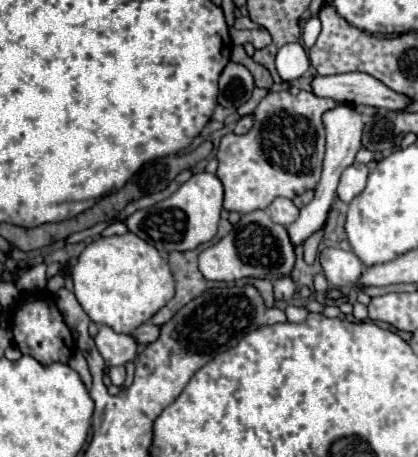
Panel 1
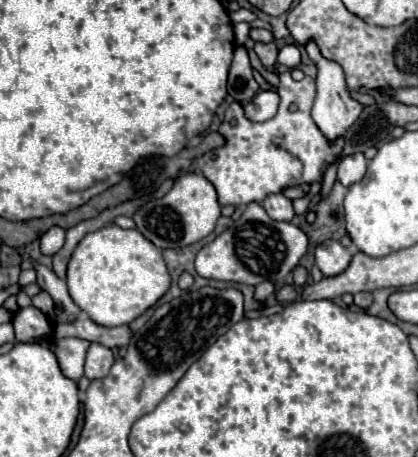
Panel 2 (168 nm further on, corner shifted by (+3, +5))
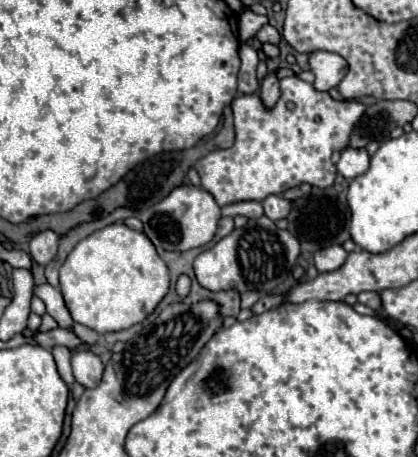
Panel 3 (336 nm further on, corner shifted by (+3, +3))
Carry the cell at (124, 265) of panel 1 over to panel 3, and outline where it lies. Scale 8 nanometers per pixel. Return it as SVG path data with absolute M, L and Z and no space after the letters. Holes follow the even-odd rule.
M112 223L88 235L60 267L60 291L70 317L102 335L142 323L164 299L168 285L168 267L152 241L124 223Z

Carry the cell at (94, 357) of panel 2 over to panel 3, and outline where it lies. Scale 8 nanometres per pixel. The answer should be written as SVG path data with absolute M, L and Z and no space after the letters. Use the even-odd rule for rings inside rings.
M88 349L74 353L72 357L72 369L74 369L74 379L82 387L96 387L102 379L104 365L102 361Z

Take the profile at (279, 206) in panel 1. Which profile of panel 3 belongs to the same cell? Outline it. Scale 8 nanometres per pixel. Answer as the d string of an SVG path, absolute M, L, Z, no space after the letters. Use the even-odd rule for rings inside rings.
M270 195L270 197L266 197L266 199L262 201L262 205L264 205L264 215L270 217L272 221L284 219L284 217L288 217L288 213L290 213L290 201L286 201L286 199L280 197L280 195Z

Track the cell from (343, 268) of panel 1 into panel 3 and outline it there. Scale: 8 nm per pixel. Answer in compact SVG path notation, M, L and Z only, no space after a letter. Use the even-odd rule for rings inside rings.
M330 245L330 247L314 253L314 263L320 273L326 273L326 271L338 269L346 261L346 257L348 257L348 253L344 251L342 245Z

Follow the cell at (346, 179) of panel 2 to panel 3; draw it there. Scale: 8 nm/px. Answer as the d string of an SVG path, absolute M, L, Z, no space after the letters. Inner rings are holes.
M342 149L336 169L346 179L354 179L354 177L366 173L368 165L370 165L370 155L366 149Z

